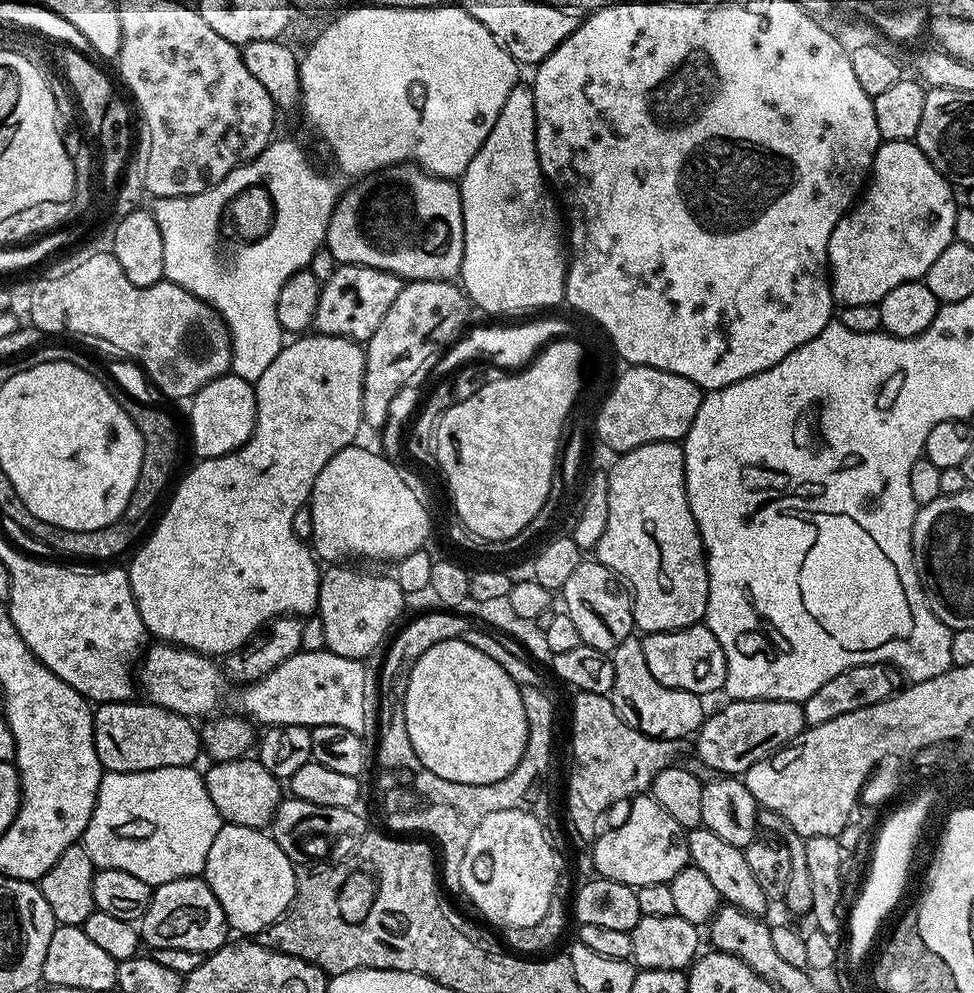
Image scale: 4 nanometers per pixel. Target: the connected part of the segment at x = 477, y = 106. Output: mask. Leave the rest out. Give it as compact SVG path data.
M368 2L361 8L345 7L337 16L340 17L330 21L317 34L316 41L308 48L308 53L299 57L299 103L304 104L304 116L312 123L313 130L322 139L328 140L328 148L332 151L337 166L346 175L352 176L351 178L363 178L377 170L405 162L418 164L425 172L430 172L434 176L445 178L463 176L474 154L478 154L482 142L486 142L490 130L494 130L494 122L498 122L498 113L502 111L506 98L510 98L510 90L514 90L518 83L516 59L497 42L494 34L490 34L490 30L486 30L486 26L482 26L482 22L478 22L478 18L470 18L470 14L459 3L441 2L437 8L387 8Z

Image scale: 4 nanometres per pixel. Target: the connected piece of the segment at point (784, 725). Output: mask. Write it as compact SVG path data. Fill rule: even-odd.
M728 700L725 708L709 715L694 737L696 760L712 766L719 774L739 777L754 762L785 748L804 731L804 706L798 700Z

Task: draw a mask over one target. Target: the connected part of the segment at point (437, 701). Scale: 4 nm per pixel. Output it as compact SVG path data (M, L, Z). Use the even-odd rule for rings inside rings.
M464 638L440 641L414 662L413 669L409 672L409 685L406 686L405 716L410 743L420 759L421 769L433 772L438 775L438 777L449 779L452 782L462 782L463 784L498 782L502 778L511 776L514 769L518 766L522 754L526 750L528 723L526 722L526 710L522 707L522 694L520 693L519 684L516 684L514 679L510 678L509 674L507 674L506 670L504 670L498 662L494 662L494 660L490 658L489 655L484 654L482 650L476 650L474 646L468 645Z

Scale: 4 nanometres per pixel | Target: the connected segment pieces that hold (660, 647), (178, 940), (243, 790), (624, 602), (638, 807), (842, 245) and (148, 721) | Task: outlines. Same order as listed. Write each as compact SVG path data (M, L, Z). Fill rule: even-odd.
M703 623L673 632L647 633L642 639L642 654L646 657L646 666L650 666L650 674L654 674L662 686L686 690L701 698L707 697L707 692L719 693L723 689L726 654L718 638L714 638Z
M187 876L155 885L152 901L142 921L142 940L149 949L173 948L211 954L217 952L229 936L228 920L205 880Z
M256 758L222 760L211 767L209 772L203 773L204 785L214 806L218 806L221 821L247 828L267 829L282 799L281 781L272 777L270 770L266 770L266 766L262 766Z
M581 559L578 570L574 570L574 574L570 574L570 578L564 584L562 595L563 611L574 621L581 644L589 644L611 654L627 636L633 635L632 597L616 573L610 571L599 560Z
M641 794L627 805L628 817L617 828L608 828L599 833L596 839L591 841L592 864L596 867L595 875L605 880L617 880L623 884L630 884L633 888L650 886L651 884L666 884L678 874L678 870L689 867L688 837L686 830L650 794Z
M911 140L883 141L880 149L876 152L871 173L866 181L866 187L859 197L858 203L849 211L847 216L841 218L838 226L834 226L834 234L830 234L828 267L830 269L833 301L840 308L845 308L846 306L862 306L863 304L879 304L882 298L886 298L886 294L890 294L890 290L894 290L894 286L902 286L902 282L910 282L911 280L918 280L924 277L930 270L930 266L934 266L934 258L938 258L938 254L942 254L942 250L946 250L946 246L953 243L956 235L958 203L956 204L955 198L952 197L952 191L954 191L954 188L950 181L933 166L930 158L926 158L926 154L915 142Z
M151 702L101 704L92 713L94 746L105 772L145 772L170 766L183 768L201 759L200 728L189 717Z

